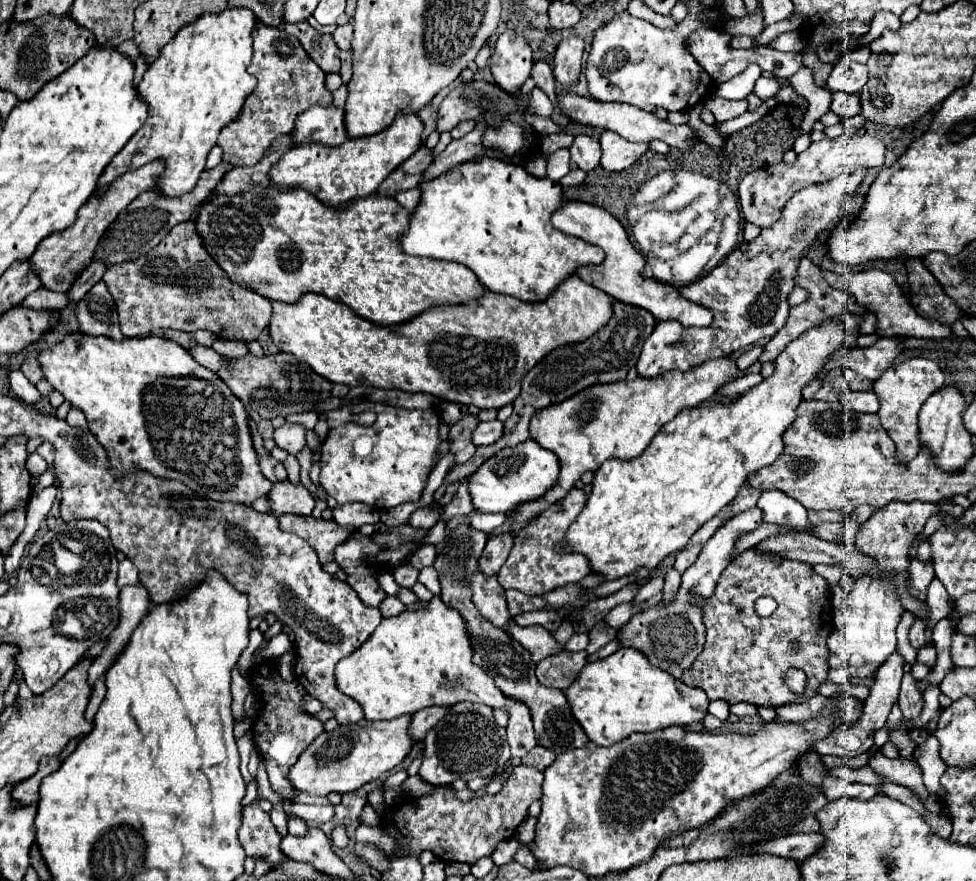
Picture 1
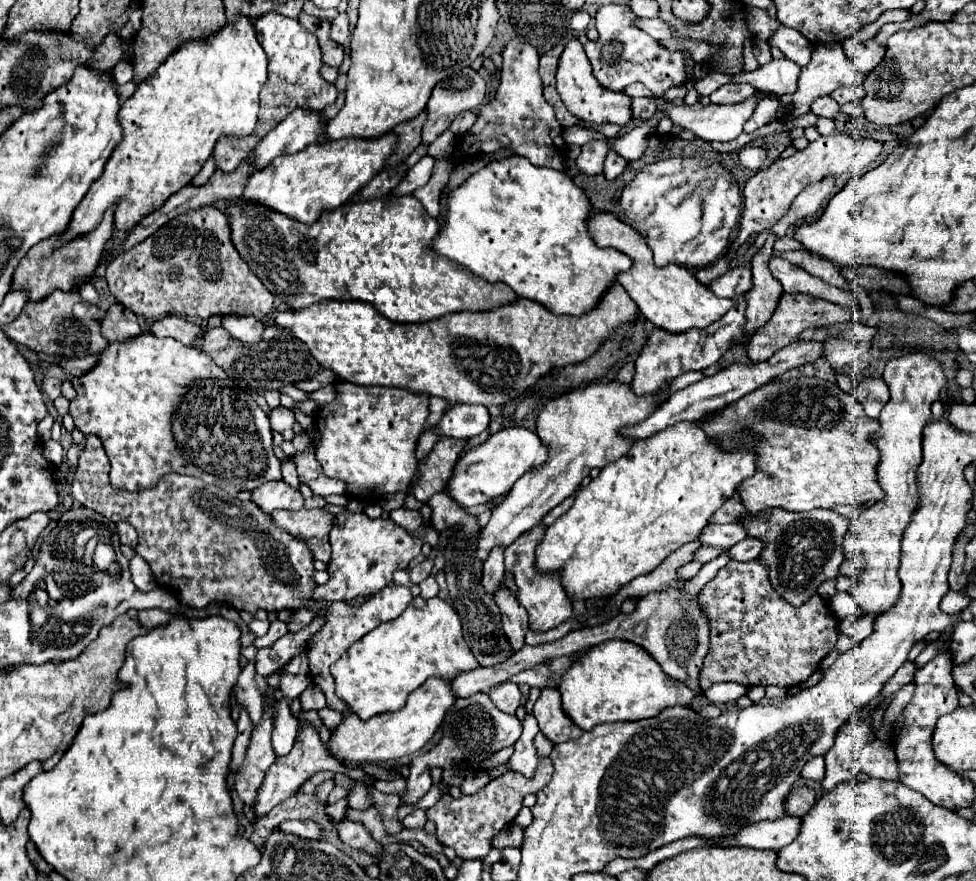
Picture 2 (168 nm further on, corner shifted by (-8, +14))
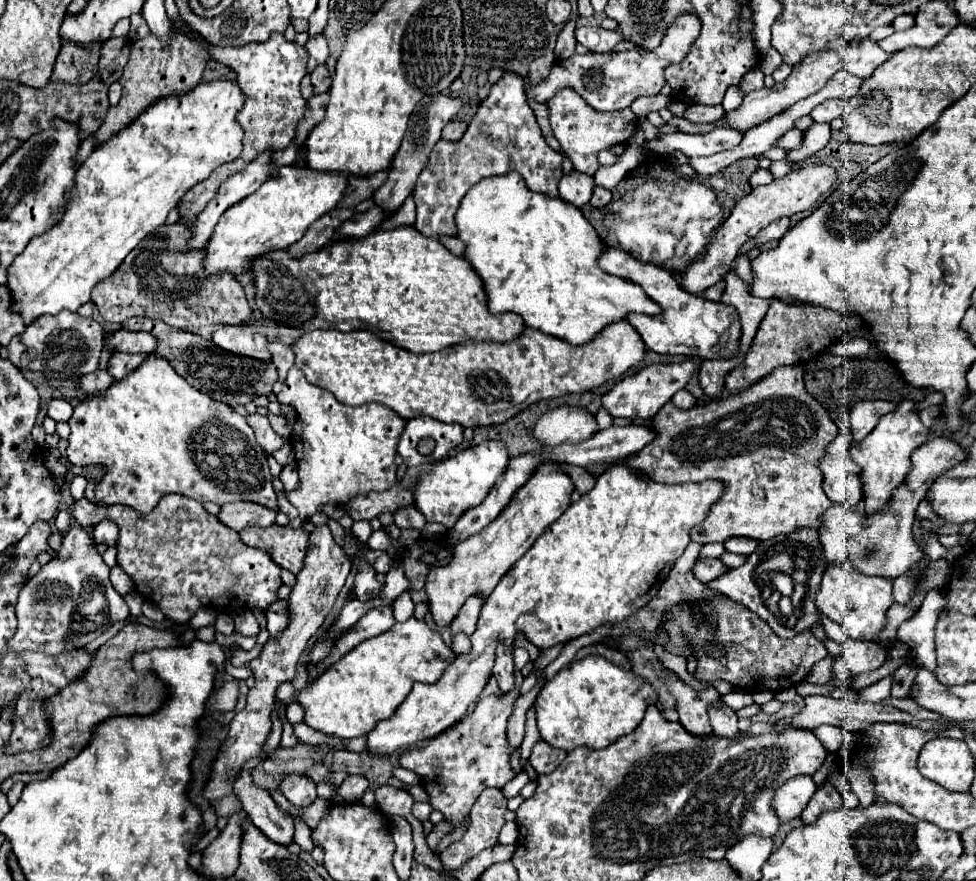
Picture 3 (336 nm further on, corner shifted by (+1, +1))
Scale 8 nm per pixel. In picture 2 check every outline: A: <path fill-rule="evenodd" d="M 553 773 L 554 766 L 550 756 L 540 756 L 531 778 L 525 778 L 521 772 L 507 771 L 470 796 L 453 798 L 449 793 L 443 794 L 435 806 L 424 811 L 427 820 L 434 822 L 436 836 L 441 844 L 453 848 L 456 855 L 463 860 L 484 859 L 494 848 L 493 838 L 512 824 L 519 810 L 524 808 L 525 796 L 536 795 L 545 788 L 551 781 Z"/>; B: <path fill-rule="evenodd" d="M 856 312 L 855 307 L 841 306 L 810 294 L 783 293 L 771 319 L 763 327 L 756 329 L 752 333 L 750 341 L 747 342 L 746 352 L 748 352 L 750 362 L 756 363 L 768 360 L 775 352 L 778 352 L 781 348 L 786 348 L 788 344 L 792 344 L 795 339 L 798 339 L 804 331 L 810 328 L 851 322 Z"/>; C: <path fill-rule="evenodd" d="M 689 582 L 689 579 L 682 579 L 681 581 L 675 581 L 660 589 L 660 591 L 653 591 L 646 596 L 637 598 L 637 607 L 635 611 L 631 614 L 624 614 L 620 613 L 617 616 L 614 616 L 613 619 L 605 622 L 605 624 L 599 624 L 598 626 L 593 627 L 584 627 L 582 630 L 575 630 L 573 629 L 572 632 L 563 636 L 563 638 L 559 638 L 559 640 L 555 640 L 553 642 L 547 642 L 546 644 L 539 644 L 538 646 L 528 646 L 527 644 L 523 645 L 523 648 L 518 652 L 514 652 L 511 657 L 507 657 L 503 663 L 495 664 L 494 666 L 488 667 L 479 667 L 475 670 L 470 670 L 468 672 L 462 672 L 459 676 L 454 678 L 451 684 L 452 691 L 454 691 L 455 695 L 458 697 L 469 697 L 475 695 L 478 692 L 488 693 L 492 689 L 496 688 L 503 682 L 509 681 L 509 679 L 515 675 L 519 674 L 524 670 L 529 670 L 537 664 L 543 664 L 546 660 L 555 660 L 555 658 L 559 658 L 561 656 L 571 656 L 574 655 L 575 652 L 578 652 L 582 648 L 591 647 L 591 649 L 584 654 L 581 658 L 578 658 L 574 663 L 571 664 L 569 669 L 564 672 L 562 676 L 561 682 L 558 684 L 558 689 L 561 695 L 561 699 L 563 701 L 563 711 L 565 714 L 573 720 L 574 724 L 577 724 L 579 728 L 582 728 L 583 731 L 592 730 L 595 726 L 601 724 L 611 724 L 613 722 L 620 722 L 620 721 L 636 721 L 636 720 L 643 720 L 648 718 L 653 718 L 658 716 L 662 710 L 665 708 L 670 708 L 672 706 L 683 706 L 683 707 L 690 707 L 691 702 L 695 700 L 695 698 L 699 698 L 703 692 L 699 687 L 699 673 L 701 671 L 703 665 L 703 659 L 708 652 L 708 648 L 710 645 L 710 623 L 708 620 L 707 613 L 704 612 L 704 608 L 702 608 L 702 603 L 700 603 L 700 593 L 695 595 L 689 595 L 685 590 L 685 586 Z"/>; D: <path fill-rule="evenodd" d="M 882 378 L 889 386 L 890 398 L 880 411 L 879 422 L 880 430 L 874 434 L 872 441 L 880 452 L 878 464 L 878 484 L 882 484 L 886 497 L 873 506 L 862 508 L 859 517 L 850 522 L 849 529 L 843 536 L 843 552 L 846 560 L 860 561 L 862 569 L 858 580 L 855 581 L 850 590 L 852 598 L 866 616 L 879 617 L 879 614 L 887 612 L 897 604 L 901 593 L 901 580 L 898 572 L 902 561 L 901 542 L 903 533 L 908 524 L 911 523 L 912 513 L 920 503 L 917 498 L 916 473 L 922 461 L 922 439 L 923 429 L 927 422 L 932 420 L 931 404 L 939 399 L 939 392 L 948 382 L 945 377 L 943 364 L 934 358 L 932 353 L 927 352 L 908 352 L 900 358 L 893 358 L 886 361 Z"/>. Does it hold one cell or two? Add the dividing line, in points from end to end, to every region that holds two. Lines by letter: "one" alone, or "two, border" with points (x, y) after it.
A: one
B: one
C: two, border (591, 647), (609, 639), (626, 639), (642, 647), (672, 678), (700, 690)
D: one

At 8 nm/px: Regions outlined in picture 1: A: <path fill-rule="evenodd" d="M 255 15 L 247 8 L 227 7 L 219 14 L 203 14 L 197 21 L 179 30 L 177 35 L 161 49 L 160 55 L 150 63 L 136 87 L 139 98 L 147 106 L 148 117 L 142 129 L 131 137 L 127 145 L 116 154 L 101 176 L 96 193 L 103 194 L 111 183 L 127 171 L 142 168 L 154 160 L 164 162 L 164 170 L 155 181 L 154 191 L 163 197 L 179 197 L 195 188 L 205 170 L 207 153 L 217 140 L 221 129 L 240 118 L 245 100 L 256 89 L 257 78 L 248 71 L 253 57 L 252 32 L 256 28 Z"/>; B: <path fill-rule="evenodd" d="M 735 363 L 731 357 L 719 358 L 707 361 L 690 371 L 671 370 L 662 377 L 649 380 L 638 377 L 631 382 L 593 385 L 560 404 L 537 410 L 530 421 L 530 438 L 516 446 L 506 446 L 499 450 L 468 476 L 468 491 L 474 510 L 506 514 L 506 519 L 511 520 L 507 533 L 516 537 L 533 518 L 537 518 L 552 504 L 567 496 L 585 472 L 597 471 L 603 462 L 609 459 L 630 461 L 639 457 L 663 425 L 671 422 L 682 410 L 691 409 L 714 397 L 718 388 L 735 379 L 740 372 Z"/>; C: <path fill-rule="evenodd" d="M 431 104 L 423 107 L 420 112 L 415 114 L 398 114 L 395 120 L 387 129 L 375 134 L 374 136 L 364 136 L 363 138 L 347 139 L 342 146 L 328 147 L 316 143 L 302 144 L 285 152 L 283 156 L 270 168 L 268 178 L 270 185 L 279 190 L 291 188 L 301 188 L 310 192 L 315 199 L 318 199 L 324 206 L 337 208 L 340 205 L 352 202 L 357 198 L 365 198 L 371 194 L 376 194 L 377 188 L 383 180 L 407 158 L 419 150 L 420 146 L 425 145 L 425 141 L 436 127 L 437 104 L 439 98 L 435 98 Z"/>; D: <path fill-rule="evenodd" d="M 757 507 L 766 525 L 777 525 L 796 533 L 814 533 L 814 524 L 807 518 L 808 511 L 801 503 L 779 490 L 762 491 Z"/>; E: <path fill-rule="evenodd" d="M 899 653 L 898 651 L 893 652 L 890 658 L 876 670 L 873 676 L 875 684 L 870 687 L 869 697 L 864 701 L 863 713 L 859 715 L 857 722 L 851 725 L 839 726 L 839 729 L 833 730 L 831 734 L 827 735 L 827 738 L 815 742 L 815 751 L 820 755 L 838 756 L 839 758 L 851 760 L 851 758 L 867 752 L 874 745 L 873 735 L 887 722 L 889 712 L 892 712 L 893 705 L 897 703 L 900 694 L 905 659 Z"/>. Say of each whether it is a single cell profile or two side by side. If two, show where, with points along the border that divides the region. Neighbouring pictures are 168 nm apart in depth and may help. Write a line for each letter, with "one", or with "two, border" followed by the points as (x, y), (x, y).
A: one
B: two, border (530, 438), (554, 455), (558, 462), (558, 475), (545, 493), (517, 505), (506, 514)
C: two, border (417, 113), (416, 115), (422, 124), (420, 145)
D: one
E: one

